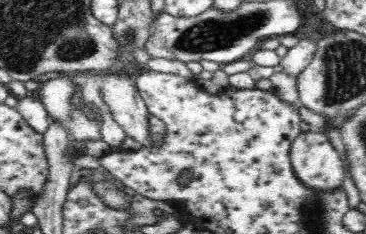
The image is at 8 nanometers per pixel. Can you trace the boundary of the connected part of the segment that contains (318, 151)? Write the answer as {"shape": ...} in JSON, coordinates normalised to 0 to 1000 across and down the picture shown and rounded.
{"shape":[[[885,556],[820,564],[792,624],[792,679],[820,774],[863,812],[934,795],[943,697]]]}

